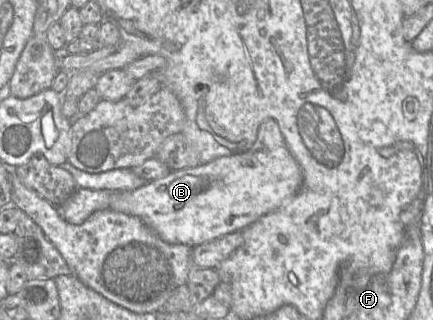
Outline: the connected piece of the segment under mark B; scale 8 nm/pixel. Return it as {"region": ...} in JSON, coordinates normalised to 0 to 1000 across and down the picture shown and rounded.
{"region":[[[614,372],[596,403],[591,441],[568,475],[400,531],[386,550],[312,594],[180,588],[132,644],[132,659],[152,694],[185,703],[217,663],[256,653],[321,678],[386,759],[448,772],[561,722],[672,622],[693,591],[697,566],[697,531],[667,472],[640,381]]]}

